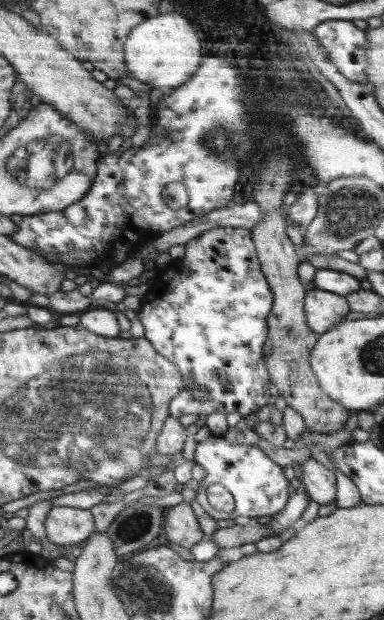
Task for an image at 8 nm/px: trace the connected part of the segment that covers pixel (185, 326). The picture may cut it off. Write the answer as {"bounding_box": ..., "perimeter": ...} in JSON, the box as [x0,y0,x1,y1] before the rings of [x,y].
{"bounding_box":[138,227,273,419],"perimeter":[[[217,227],[185,242],[185,254],[183,258],[168,259],[169,264],[174,266],[172,274],[178,274],[178,288],[170,290],[170,292],[164,292],[164,294],[158,294],[157,292],[150,292],[142,298],[141,307],[138,313],[140,323],[145,328],[145,337],[153,343],[154,349],[158,350],[158,353],[164,355],[170,362],[178,366],[178,371],[182,374],[182,380],[185,384],[190,384],[194,388],[202,388],[208,392],[208,399],[206,401],[197,400],[188,390],[182,390],[178,392],[177,396],[174,396],[170,402],[169,413],[170,416],[176,417],[177,419],[184,414],[214,414],[214,412],[220,412],[220,414],[230,414],[230,412],[238,412],[241,416],[255,413],[260,410],[263,406],[266,406],[266,396],[262,396],[262,382],[264,382],[264,394],[268,394],[268,386],[270,386],[270,375],[266,370],[264,357],[264,342],[267,340],[267,322],[266,318],[272,310],[273,296],[272,289],[266,280],[266,277],[260,272],[260,264],[258,264],[258,256],[256,246],[253,242],[253,236],[251,230],[243,227]]]}

